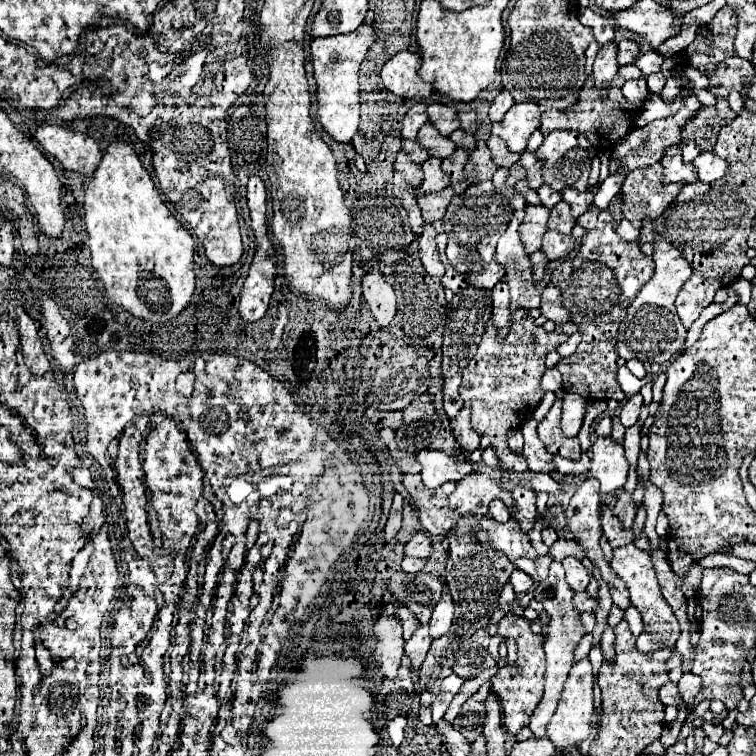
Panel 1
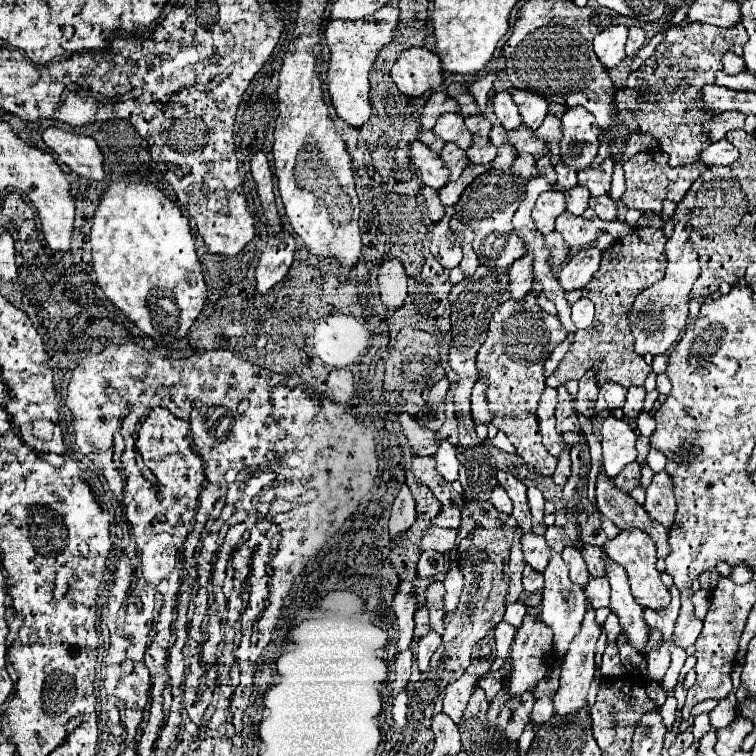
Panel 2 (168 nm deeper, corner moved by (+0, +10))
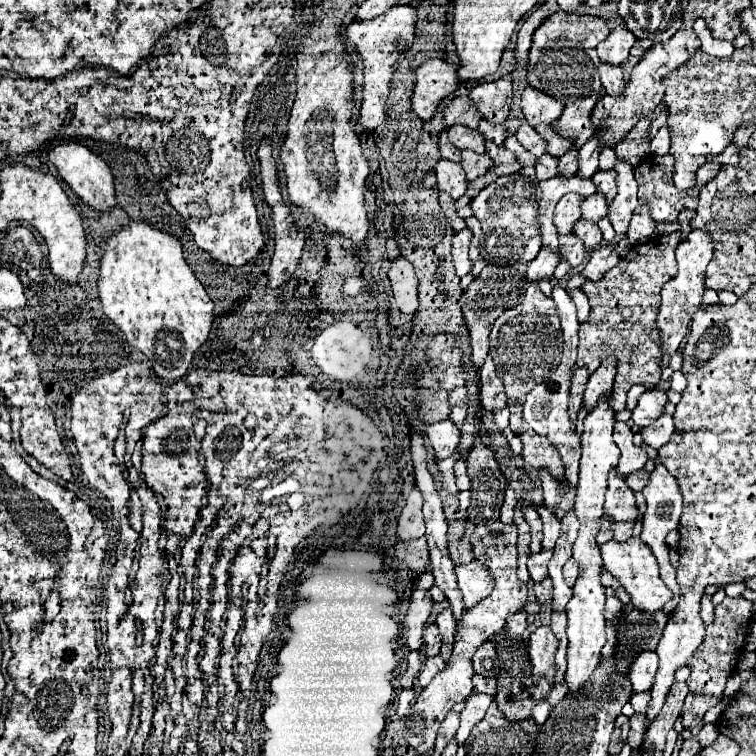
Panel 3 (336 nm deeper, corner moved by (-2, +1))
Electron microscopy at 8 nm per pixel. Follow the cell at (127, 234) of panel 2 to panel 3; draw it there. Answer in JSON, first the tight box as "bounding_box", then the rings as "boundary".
{"bounding_box":[98,220,214,380],"boundary":[[[128,220],[126,226],[118,228],[104,242],[104,252],[100,258],[100,276],[98,276],[100,302],[104,314],[122,330],[126,340],[136,346],[154,366],[154,372],[164,380],[178,380],[186,374],[194,352],[208,338],[212,328],[212,310],[214,302],[206,294],[200,280],[194,276],[188,266],[182,244],[176,236],[154,228],[144,220]]]}

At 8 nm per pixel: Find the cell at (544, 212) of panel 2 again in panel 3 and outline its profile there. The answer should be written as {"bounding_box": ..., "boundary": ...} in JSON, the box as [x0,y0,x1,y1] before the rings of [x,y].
{"bounding_box":[554,194,582,236],"boundary":[[[566,194],[556,204],[554,226],[556,226],[556,230],[558,230],[560,236],[562,234],[570,234],[574,222],[580,220],[580,208],[578,208],[580,202],[582,202],[582,196],[578,196],[578,194]]]}

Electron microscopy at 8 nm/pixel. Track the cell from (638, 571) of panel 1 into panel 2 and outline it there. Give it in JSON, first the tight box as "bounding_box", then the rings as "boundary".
{"bounding_box":[602,529,670,609],"boundary":[[[632,529],[632,531],[620,531],[618,537],[608,539],[602,549],[606,551],[606,555],[616,561],[618,565],[624,567],[624,571],[628,571],[628,579],[630,579],[630,589],[634,599],[638,601],[640,607],[644,609],[664,609],[670,603],[670,591],[668,587],[662,583],[660,579],[660,571],[656,569],[656,547],[654,541],[648,537],[648,533],[640,531],[640,529]]]}

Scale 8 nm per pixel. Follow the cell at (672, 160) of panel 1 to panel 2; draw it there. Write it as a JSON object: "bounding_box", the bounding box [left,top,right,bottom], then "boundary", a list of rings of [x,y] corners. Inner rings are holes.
{"bounding_box":[615,22,748,167],"boundary":[[[694,22],[685,27],[679,25],[672,27],[662,39],[662,45],[656,47],[654,55],[642,63],[638,69],[638,88],[620,89],[616,92],[615,102],[618,109],[638,111],[638,127],[642,133],[650,133],[658,137],[662,151],[670,157],[670,167],[680,167],[688,163],[696,163],[700,151],[708,145],[704,137],[704,123],[712,119],[712,113],[702,109],[702,87],[712,85],[716,81],[716,73],[722,69],[724,53],[744,55],[742,49],[748,41],[748,33],[744,25],[723,28],[714,25]],[[676,33],[680,35],[676,37]],[[636,93],[652,95],[656,103],[648,101],[644,107],[635,107]]]}

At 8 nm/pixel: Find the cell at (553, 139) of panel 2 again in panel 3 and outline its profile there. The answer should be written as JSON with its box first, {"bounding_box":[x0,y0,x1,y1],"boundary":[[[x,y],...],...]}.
{"bounding_box":[554,94,600,148],"boundary":[[[592,94],[568,104],[562,110],[562,116],[556,120],[554,132],[562,138],[572,140],[574,148],[582,148],[586,140],[594,136],[594,124],[590,122],[590,110],[594,108],[600,94]]]}

